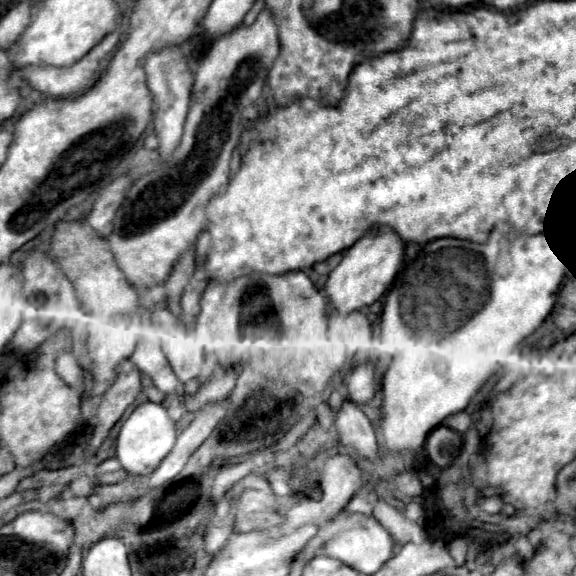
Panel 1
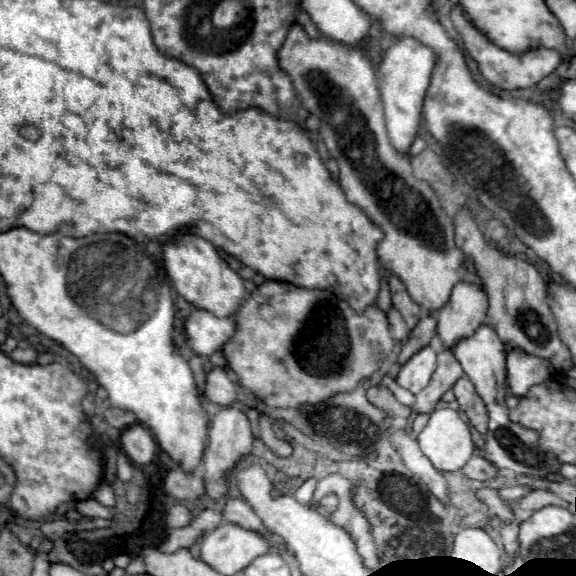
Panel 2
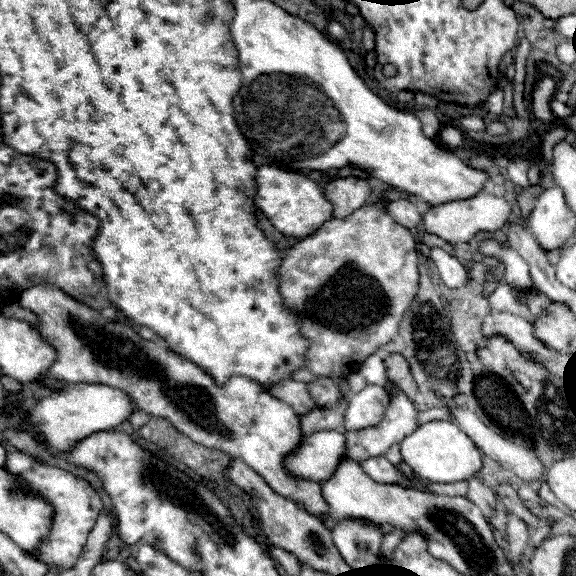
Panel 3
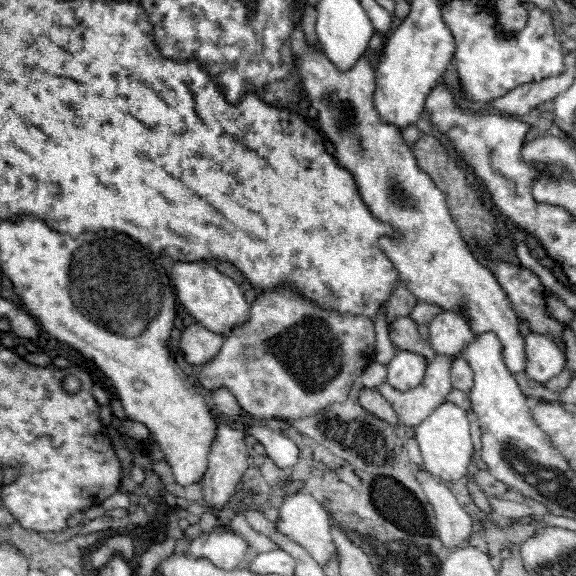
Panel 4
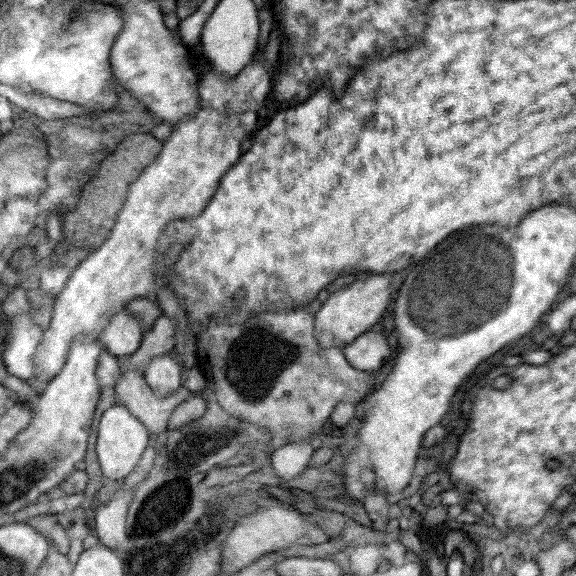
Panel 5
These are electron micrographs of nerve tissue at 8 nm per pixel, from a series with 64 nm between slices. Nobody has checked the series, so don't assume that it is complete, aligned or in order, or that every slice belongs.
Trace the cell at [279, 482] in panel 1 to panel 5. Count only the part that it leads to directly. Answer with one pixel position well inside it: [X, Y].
[273, 529]

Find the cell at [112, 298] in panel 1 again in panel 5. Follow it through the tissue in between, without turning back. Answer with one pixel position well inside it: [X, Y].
[123, 338]

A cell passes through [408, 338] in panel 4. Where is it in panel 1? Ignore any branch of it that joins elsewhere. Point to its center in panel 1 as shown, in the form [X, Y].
[191, 303]

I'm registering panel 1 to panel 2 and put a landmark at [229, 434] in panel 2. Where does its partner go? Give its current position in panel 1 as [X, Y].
[357, 434]

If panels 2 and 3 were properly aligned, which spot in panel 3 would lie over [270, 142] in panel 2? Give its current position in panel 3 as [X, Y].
[131, 269]

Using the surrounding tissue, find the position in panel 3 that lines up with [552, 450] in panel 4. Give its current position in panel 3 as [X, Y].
[451, 567]

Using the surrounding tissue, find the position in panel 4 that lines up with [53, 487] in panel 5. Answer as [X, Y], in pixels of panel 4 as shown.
[517, 491]

